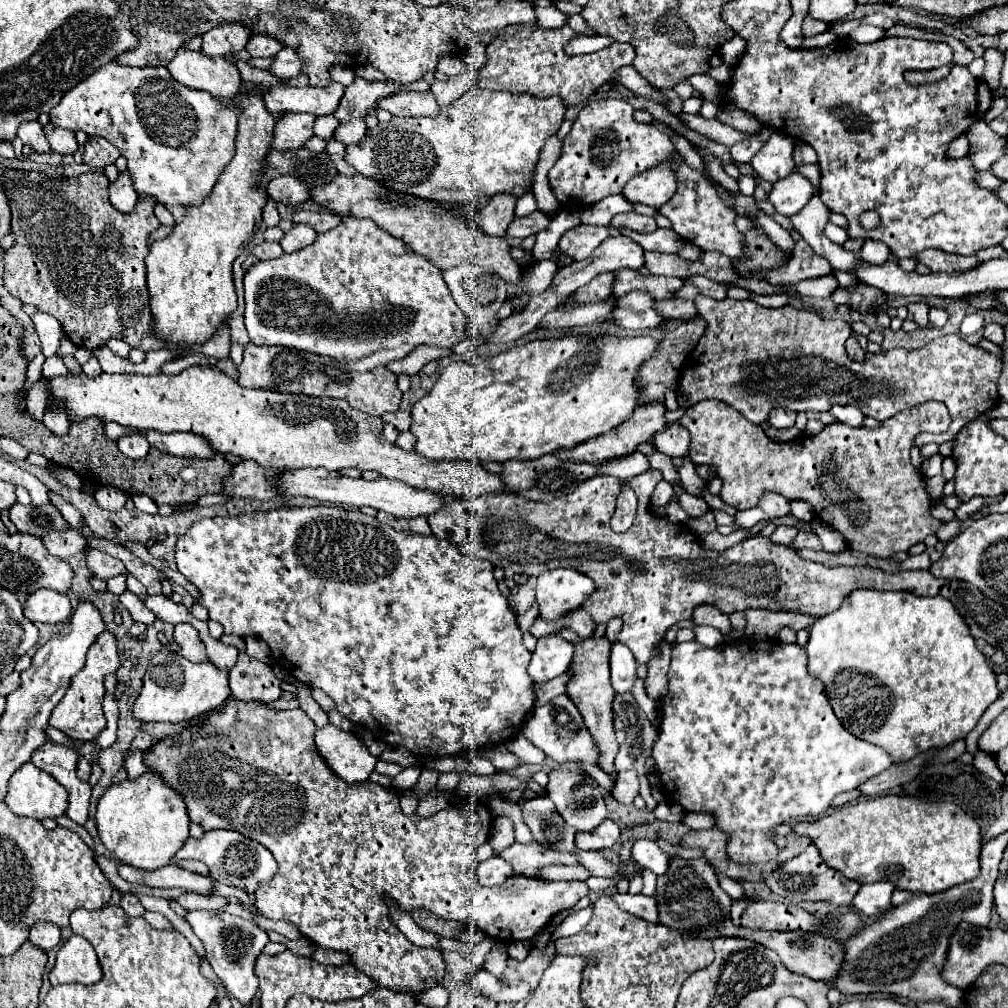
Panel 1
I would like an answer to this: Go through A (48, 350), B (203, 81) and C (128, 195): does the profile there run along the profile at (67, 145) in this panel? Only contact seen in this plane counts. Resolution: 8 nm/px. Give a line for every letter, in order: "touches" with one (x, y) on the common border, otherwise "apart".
A: apart
B: apart
C: apart

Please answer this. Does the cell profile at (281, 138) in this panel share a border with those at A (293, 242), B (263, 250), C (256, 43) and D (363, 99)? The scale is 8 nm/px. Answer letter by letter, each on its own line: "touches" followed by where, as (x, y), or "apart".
A: apart
B: apart
C: apart
D: apart

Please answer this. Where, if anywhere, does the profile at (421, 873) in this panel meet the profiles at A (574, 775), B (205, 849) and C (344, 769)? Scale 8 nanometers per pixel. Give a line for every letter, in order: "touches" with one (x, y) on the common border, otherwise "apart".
A: apart
B: touches (261, 845)
C: touches (329, 767)

